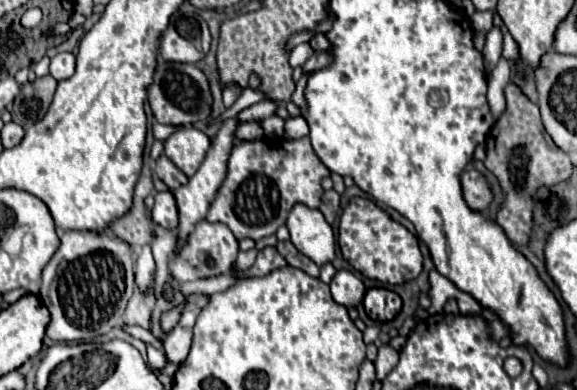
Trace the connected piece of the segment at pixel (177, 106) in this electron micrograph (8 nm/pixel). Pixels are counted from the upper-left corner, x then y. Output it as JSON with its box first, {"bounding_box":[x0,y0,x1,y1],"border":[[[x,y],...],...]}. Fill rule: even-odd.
{"bounding_box":[148,56,212,124],"border":[[[158,56],[158,64],[154,70],[154,82],[148,86],[148,102],[150,108],[160,124],[196,124],[204,122],[210,116],[212,96],[208,88],[208,80],[202,70],[198,70],[194,64],[184,62],[164,62],[162,56]]]}

